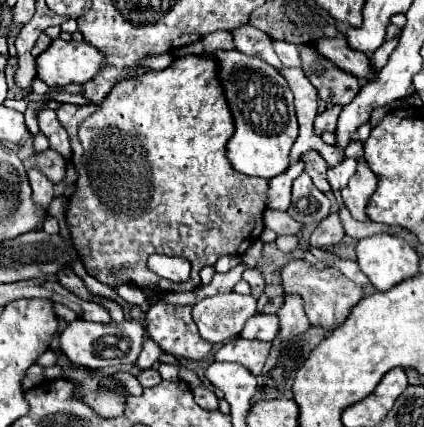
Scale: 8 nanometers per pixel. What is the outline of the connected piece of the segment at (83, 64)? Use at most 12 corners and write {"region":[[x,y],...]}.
{"region":[[53,40],[37,58],[47,86],[85,84],[105,56],[75,40]]}

